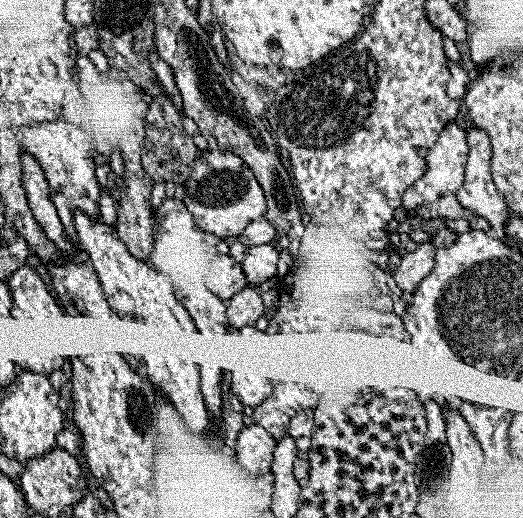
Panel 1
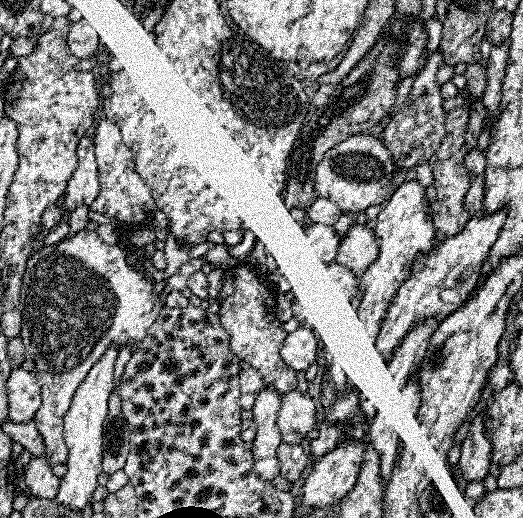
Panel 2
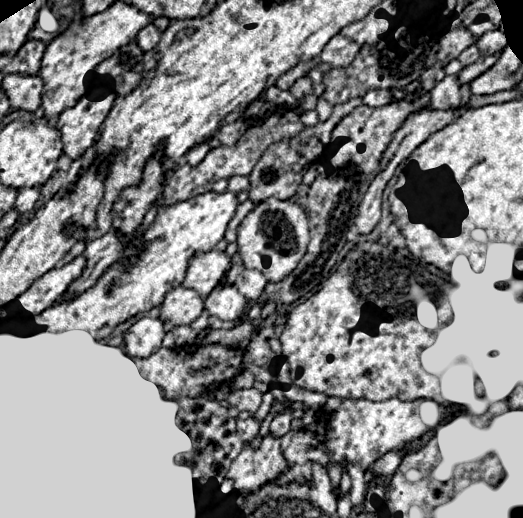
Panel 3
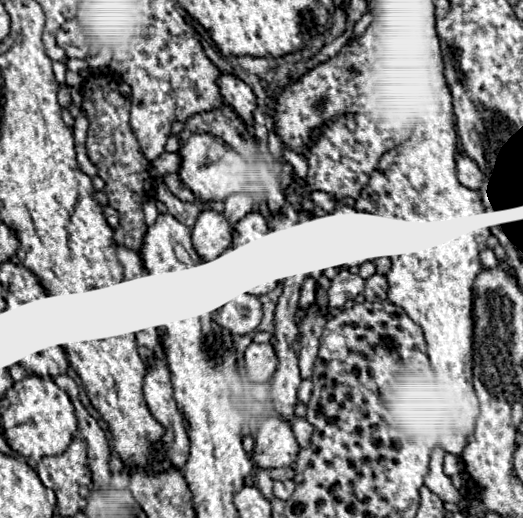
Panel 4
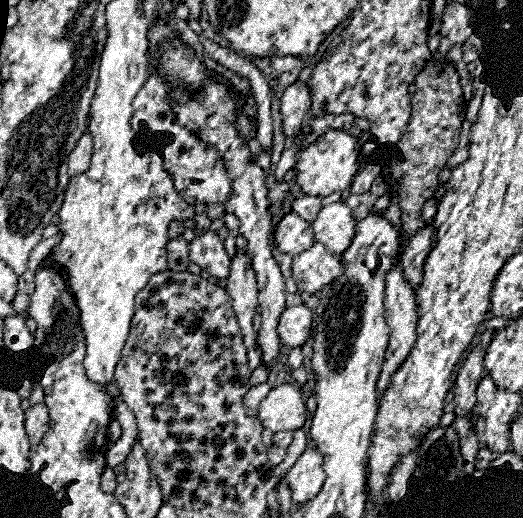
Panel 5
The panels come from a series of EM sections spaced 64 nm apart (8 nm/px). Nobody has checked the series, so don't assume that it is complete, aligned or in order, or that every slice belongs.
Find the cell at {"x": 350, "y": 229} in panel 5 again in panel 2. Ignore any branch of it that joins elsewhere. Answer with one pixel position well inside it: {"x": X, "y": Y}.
{"x": 357, "y": 249}

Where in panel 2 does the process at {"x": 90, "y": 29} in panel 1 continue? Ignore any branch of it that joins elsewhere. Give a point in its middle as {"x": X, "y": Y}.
{"x": 498, "y": 25}

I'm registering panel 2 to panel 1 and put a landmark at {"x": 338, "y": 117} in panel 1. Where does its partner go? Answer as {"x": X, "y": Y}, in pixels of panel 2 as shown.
{"x": 247, "y": 100}

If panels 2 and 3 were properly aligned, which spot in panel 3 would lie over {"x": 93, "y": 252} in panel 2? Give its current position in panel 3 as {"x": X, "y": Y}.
{"x": 320, "y": 483}

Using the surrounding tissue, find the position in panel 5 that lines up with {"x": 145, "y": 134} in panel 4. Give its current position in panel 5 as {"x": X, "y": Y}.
{"x": 396, "y": 127}

